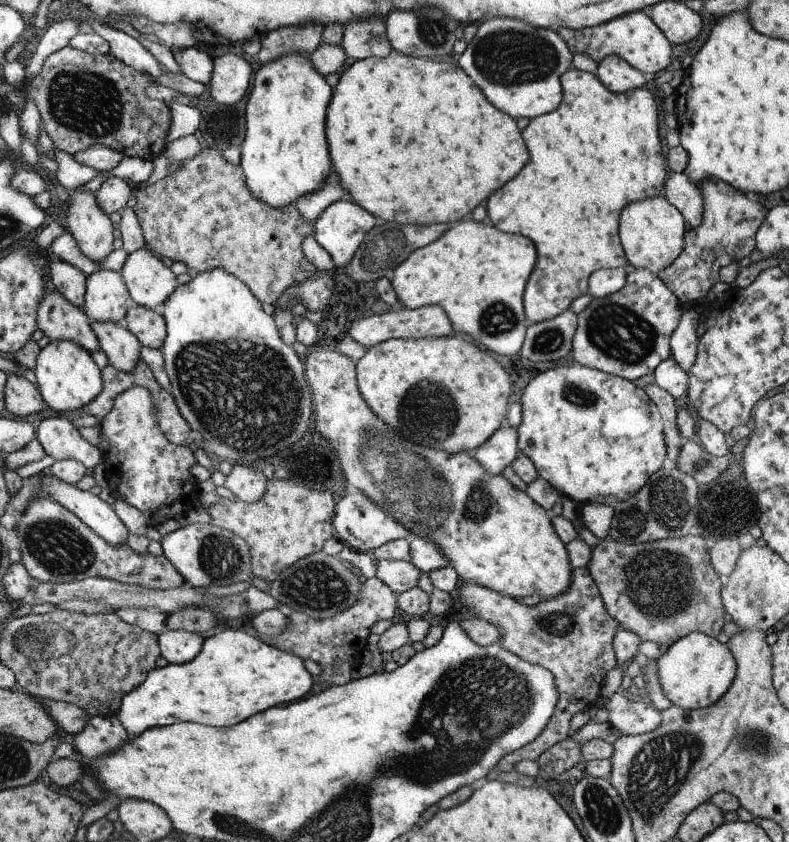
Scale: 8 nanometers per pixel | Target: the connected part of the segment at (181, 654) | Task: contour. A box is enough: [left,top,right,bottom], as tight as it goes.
[160,630,204,664]

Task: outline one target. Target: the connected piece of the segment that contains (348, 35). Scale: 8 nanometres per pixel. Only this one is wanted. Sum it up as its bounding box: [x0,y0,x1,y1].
[342,17,393,61]

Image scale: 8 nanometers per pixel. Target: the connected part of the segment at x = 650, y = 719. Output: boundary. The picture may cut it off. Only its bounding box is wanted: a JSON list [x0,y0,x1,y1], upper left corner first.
[604,692,661,735]

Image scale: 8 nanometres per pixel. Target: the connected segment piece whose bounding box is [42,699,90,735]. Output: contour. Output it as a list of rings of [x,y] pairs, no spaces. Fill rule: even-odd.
[[[43,699],[42,702],[48,708],[50,716],[52,716],[53,721],[60,730],[65,730],[75,735],[88,725],[90,714],[82,710],[78,705],[50,699]]]

